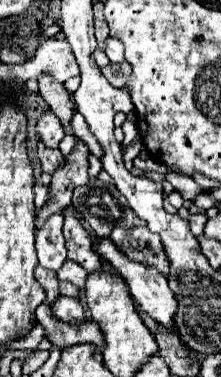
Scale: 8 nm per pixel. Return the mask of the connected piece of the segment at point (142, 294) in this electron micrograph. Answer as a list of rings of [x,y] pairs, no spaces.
[[[99,238],[97,246],[95,246],[93,250],[95,250],[103,260],[107,260],[107,262],[121,274],[121,278],[123,278],[123,280],[127,282],[127,286],[129,286],[131,296],[135,298],[135,302],[139,302],[139,306],[141,306],[143,312],[147,312],[151,318],[155,318],[161,326],[167,326],[167,328],[175,330],[175,328],[173,328],[173,316],[175,316],[175,310],[177,310],[177,300],[175,300],[171,288],[167,286],[167,278],[165,278],[161,272],[157,272],[155,268],[149,268],[149,266],[145,266],[145,264],[141,264],[141,262],[129,260],[129,258],[113,244],[111,238]]]

